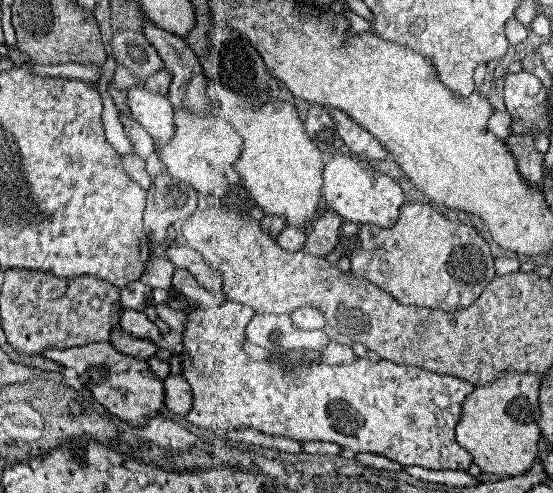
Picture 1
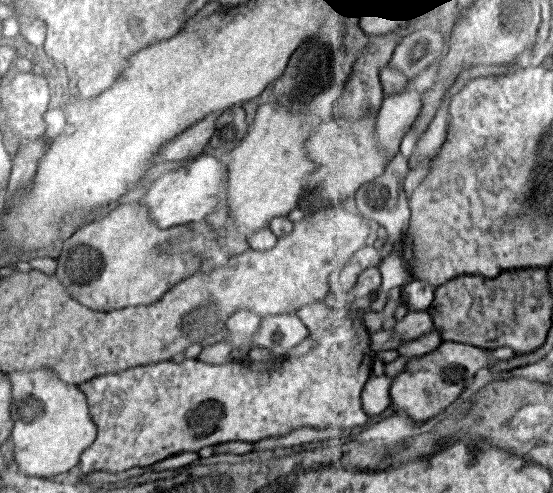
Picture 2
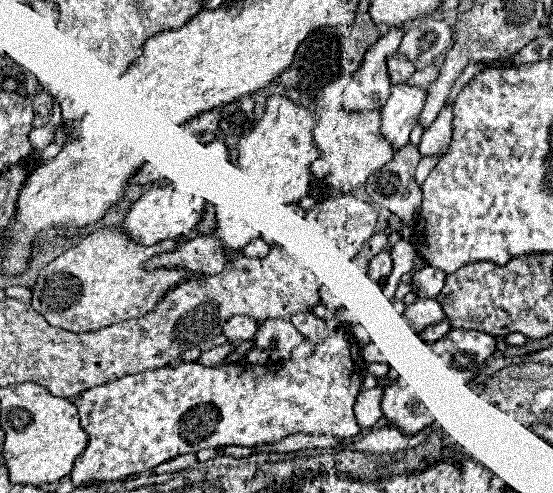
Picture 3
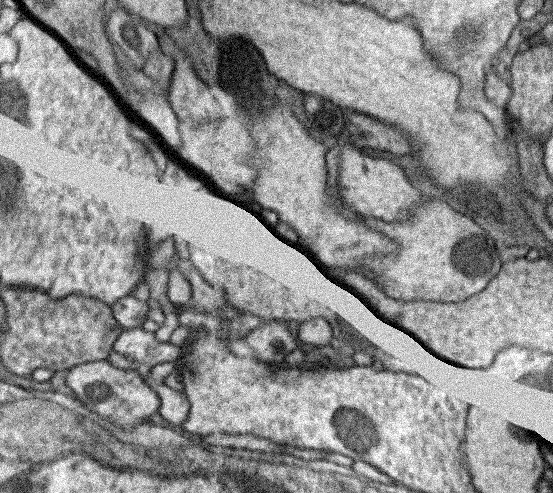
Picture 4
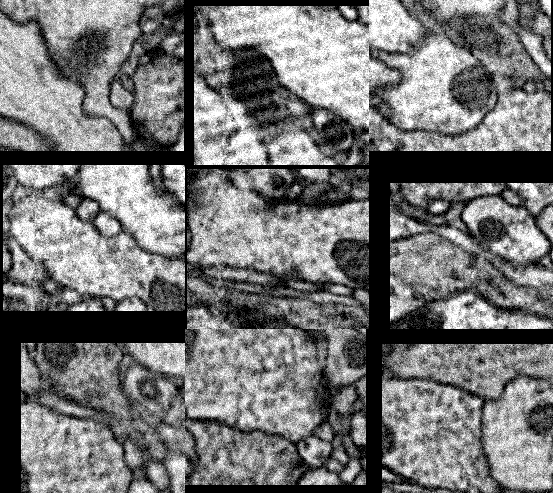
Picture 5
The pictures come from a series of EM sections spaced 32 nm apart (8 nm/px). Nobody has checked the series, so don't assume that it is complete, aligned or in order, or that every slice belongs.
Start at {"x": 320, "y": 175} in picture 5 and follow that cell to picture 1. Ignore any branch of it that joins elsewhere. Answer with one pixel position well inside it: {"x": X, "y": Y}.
{"x": 307, "y": 318}

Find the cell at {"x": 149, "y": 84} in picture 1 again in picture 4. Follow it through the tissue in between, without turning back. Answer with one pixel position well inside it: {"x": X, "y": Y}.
{"x": 159, "y": 68}

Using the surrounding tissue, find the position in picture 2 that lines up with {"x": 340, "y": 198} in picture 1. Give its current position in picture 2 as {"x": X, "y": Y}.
{"x": 212, "y": 198}

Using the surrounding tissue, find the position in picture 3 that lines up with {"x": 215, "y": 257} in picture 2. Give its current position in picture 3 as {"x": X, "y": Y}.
{"x": 209, "y": 264}

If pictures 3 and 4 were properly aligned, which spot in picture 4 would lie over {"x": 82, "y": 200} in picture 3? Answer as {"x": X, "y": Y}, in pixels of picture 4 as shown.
{"x": 453, "y": 164}

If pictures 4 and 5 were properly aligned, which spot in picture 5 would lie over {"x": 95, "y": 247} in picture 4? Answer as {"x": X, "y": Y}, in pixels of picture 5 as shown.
{"x": 276, "y": 393}

